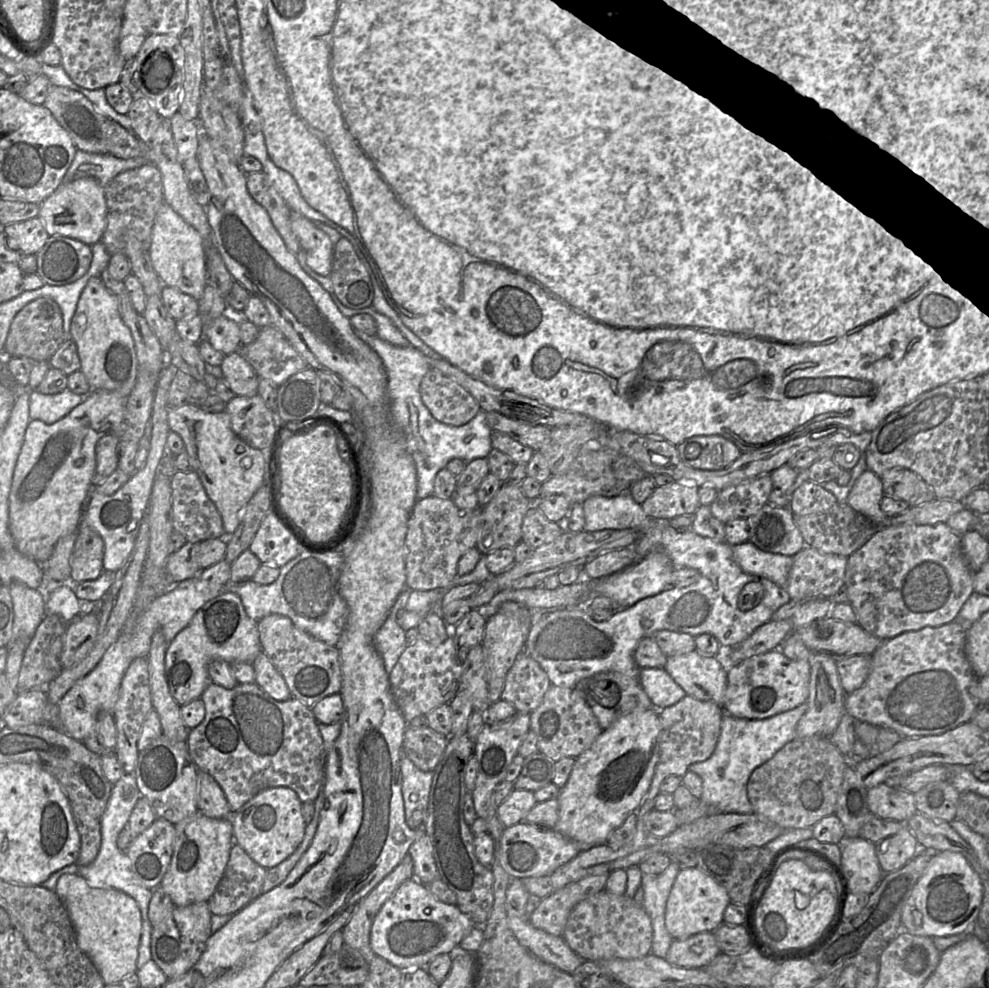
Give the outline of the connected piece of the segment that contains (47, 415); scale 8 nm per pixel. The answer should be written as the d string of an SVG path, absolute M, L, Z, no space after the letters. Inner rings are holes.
M68 387L56 394L42 394L37 389L29 391L29 417L53 424L82 403L86 395L76 394Z

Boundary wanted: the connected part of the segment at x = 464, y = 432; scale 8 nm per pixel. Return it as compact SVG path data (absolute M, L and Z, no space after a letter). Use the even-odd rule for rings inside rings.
M357 328L353 331L380 356L386 369L388 412L394 427L409 441L409 452L417 472L417 500L434 494L436 474L446 468L450 460L458 458L470 462L477 458L488 458L493 449L491 444L493 430L487 423L487 412L480 409L469 423L451 426L436 420L424 405L420 385L423 377L431 369L430 358L413 346L399 347L381 340L378 336L367 335Z

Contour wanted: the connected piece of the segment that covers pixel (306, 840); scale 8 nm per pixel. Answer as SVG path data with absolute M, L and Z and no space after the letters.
M314 810L312 819L305 827L303 840L297 849L280 864L267 869L262 885L262 893L268 892L274 887L280 885L287 878L290 871L294 868L294 866L309 847L316 833L318 824L318 813L316 813L316 810Z

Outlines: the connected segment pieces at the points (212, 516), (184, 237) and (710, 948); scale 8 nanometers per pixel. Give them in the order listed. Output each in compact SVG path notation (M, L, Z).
M176 471L171 477L170 484L172 489L172 524L174 531L182 534L189 543L226 538L221 514L208 497L196 472Z
M166 202L156 213L149 252L153 267L164 285L175 287L197 301L202 299L208 284L202 237Z
M701 932L685 940L673 939L665 959L684 968L707 966L721 951L713 932Z

